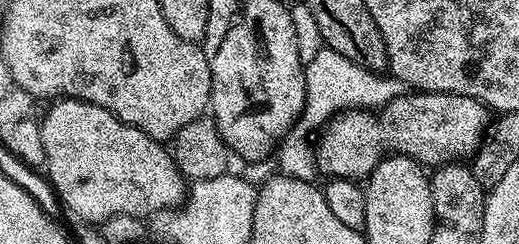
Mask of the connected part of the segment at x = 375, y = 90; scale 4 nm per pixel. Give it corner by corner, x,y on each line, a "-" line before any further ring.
322,48
317,51
315,58
305,63
305,111
289,129
288,134
281,139
275,151
278,166
276,169
288,178
313,182
319,171
317,152
311,135
320,131
321,127
326,126
338,114
350,110
376,112
391,100
395,100
402,92
402,83
392,76
382,76
378,71
363,68
355,64
355,60
347,60
347,56
339,56
339,52
334,50

